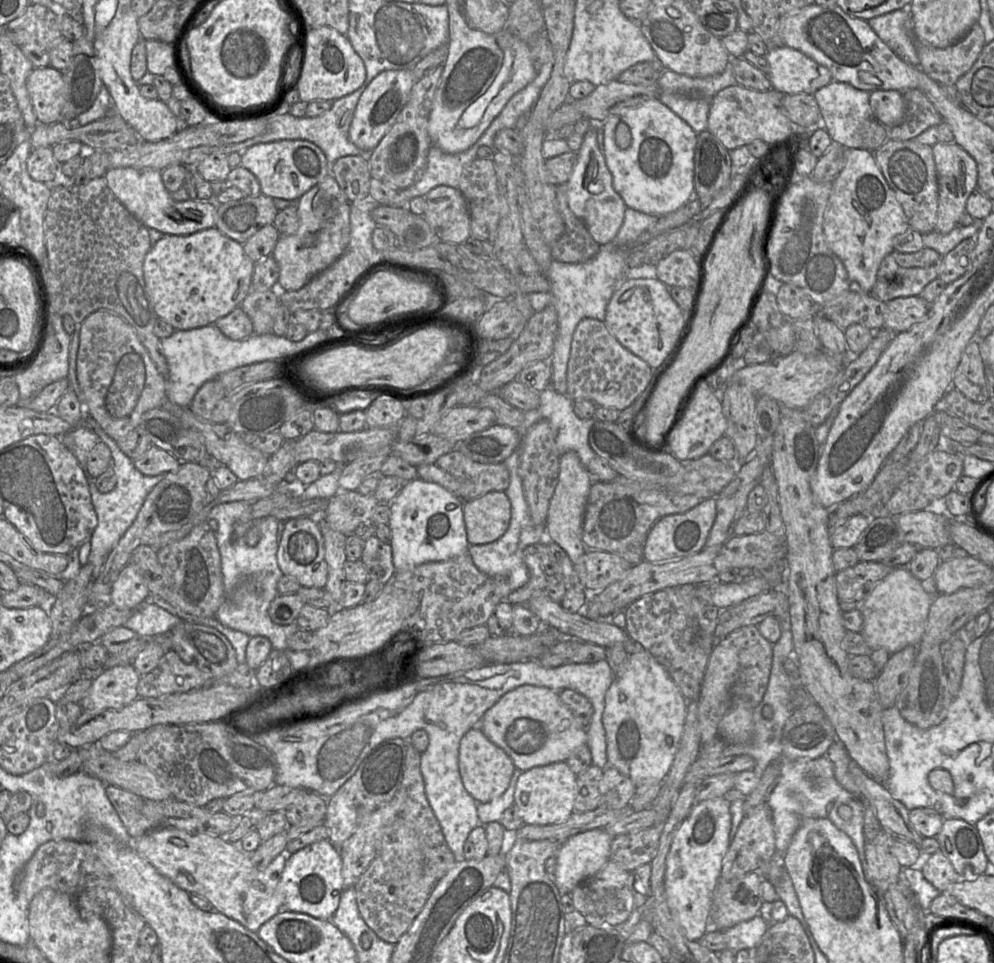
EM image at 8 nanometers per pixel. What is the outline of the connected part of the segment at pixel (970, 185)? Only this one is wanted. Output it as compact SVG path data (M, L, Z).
M937 142L932 146L937 171L939 204L935 230L947 234L958 226L960 218L966 212L966 203L977 188L978 169L976 161L957 143Z

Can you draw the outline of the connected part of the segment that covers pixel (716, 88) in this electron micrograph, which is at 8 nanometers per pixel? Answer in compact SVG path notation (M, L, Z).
M728 66L720 74L707 77L690 77L672 70L664 70L657 83L659 88L658 98L696 133L700 133L708 129L709 112L714 96L721 90L735 84L736 80L731 66Z

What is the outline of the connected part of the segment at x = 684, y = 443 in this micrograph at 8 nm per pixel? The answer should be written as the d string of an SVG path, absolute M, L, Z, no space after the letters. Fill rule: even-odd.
M708 376L700 380L695 388L683 416L673 432L666 439L665 447L679 461L698 459L708 453L712 444L725 435L726 418L718 393L708 384Z

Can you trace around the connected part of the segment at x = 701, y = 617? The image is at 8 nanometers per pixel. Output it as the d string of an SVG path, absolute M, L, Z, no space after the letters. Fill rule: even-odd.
M681 585L645 595L625 610L626 632L632 642L642 646L669 673L687 701L698 700L710 654L717 644L715 636L719 608L696 595L696 585Z

